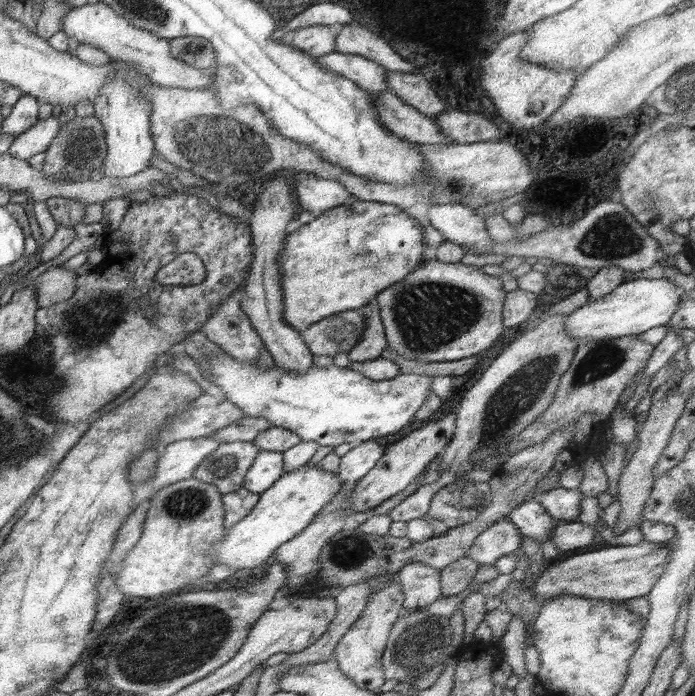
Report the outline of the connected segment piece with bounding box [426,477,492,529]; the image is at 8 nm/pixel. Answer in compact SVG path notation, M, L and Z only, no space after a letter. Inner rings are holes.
M457 478L454 484L441 489L432 500L427 517L445 523L449 529L466 525L472 518L454 518L457 510L477 509L482 511L491 504L492 484Z

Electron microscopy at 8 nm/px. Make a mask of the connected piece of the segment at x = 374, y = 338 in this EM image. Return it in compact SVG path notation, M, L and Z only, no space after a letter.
M368 304L360 309L364 314L364 336L347 355L351 362L366 362L382 357L382 352L388 348L387 338L383 327L379 308Z

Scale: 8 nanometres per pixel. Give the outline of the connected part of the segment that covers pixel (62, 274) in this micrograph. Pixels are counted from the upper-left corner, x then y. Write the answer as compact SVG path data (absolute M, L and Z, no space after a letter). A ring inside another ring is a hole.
M64 263L51 266L37 277L36 299L38 308L44 308L66 300L76 293L76 274L64 268Z

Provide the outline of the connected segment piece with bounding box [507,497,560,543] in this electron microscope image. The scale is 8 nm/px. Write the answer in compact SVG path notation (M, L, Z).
M530 498L528 502L518 504L507 516L523 537L544 543L549 540L551 532L560 523L539 504L538 499Z

